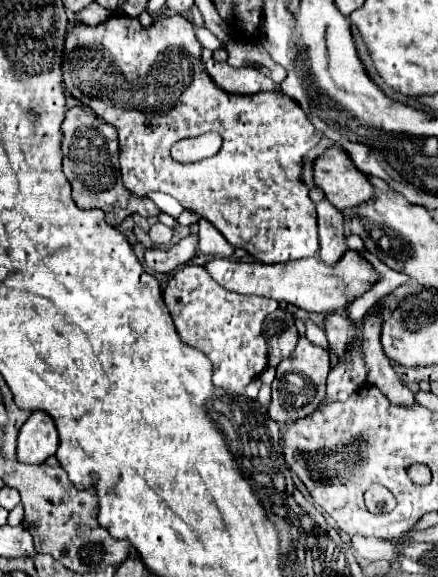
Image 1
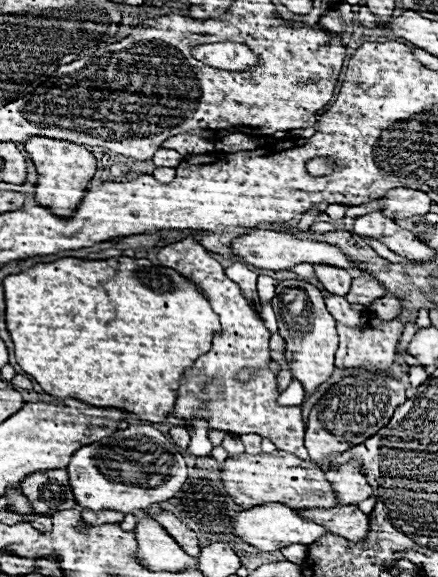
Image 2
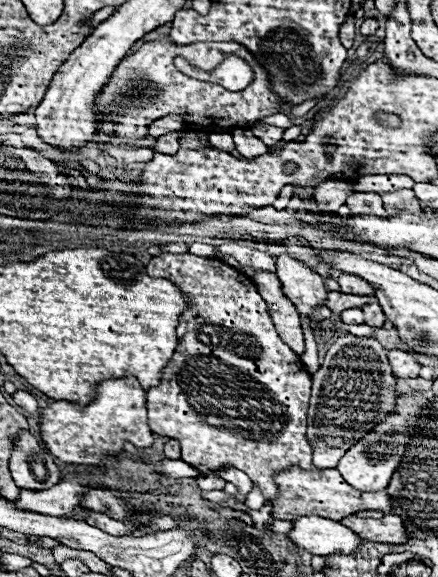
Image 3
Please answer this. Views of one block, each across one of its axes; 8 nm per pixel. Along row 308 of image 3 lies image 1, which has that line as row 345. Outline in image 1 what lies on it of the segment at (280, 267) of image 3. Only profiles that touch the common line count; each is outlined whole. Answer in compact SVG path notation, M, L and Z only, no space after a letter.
M300 338L296 352L290 358L286 358L276 370L276 380L272 382L272 402L268 410L270 416L276 422L290 424L290 422L296 422L298 418L312 414L326 396L328 372L330 372L328 352L324 348L312 346L308 338Z

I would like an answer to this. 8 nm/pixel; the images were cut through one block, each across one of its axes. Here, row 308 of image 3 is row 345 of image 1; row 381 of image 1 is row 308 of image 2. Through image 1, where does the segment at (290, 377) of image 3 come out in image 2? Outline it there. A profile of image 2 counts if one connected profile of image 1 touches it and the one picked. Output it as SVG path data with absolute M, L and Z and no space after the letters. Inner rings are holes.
M180 240L177 243L161 247L158 252L161 266L174 268L184 278L192 280L196 288L210 300L214 312L220 316L220 332L212 338L212 348L204 356L198 356L192 364L196 372L184 372L176 396L176 404L172 408L172 416L184 420L188 426L196 420L196 414L206 410L208 428L222 430L226 434L242 436L242 434L258 434L276 444L278 450L286 450L296 454L302 460L308 460L308 452L304 448L304 420L300 406L278 406L278 384L276 374L270 368L270 348L268 340L272 332L264 326L264 320L250 304L242 298L242 290L236 282L232 282L221 264L202 245L192 240ZM242 368L252 370L252 378L248 382L238 380L238 372Z

